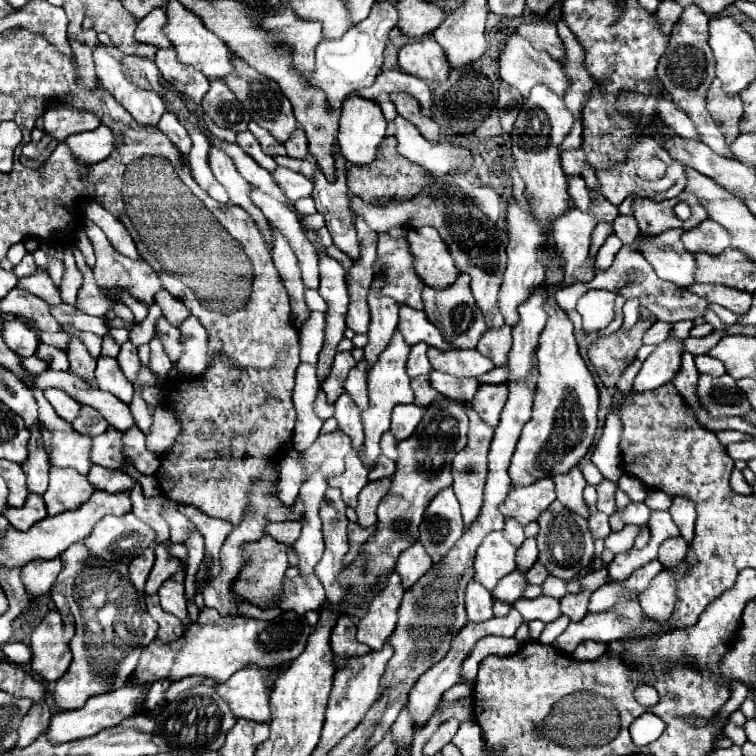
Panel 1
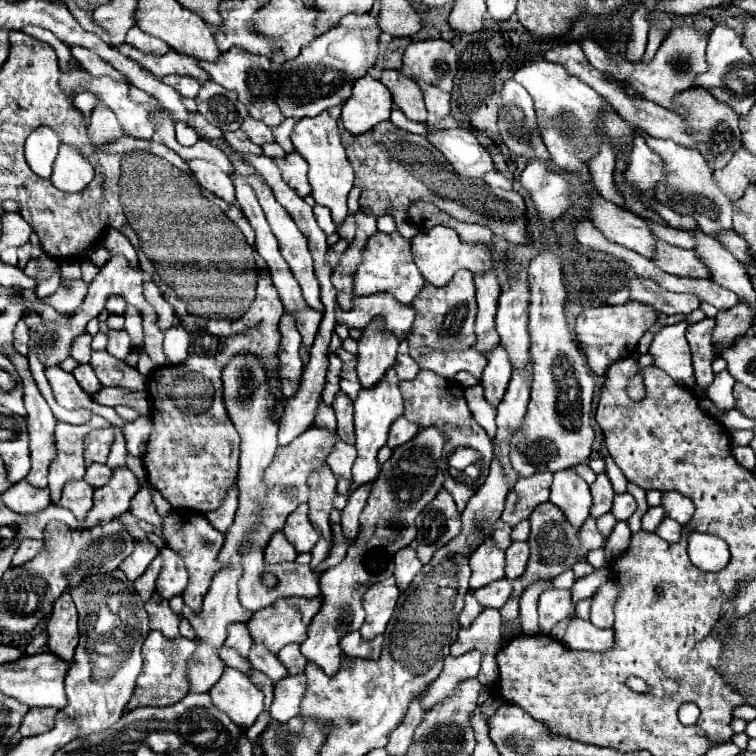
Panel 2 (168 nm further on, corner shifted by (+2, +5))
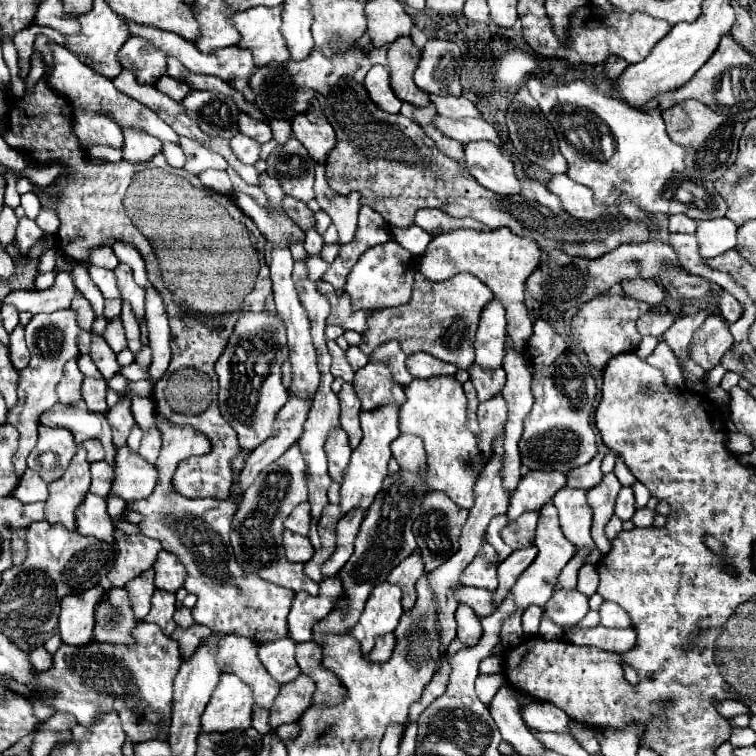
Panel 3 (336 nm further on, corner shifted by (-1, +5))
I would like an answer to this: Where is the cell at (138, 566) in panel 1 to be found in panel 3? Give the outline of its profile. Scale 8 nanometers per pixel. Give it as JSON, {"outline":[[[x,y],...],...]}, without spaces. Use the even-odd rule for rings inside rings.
{"outline":[[[127,534],[125,538],[117,540],[117,558],[115,566],[107,574],[111,586],[121,588],[135,576],[149,570],[157,558],[157,554],[163,550],[159,540],[147,538],[143,534]]]}

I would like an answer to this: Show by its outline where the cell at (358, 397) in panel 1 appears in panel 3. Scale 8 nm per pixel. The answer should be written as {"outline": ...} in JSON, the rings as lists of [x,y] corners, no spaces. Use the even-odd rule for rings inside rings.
{"outline":[[[327,340],[327,348],[329,348],[329,354],[331,354],[331,358],[333,358],[331,374],[343,378],[345,382],[353,382],[353,374],[355,374],[355,372],[353,372],[351,366],[347,364],[345,352],[335,344],[335,340]]]}

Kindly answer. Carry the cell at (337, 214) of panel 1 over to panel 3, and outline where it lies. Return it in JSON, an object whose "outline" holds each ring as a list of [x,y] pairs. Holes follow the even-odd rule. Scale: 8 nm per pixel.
{"outline":[[[317,100],[311,102],[311,110],[307,110],[307,114],[295,114],[293,136],[307,148],[309,156],[319,164],[325,164],[329,150],[335,148],[335,130],[327,122]]]}

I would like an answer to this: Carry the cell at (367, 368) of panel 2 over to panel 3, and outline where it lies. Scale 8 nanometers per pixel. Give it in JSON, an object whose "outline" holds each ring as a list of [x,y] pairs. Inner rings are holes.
{"outline":[[[369,362],[365,368],[357,370],[353,386],[361,400],[361,410],[375,410],[375,406],[385,406],[387,402],[401,406],[405,398],[403,388],[393,382],[391,372],[383,362]]]}

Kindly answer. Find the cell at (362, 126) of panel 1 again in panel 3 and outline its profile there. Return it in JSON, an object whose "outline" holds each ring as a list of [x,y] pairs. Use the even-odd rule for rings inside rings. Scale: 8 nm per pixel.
{"outline":[[[373,66],[369,70],[369,74],[365,76],[365,88],[371,96],[371,100],[383,108],[385,112],[397,114],[403,106],[403,102],[395,96],[395,92],[391,90],[391,82],[389,82],[389,70],[385,66]]]}

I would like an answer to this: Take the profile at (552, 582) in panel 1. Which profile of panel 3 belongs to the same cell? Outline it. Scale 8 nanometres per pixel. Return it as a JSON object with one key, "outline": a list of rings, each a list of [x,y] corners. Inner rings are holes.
{"outline":[[[529,606],[523,614],[523,632],[527,638],[539,634],[539,620],[543,616],[543,608],[539,606]]]}

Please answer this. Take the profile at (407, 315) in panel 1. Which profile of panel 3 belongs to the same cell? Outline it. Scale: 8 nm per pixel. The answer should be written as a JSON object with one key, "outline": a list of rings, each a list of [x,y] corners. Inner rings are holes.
{"outline":[[[319,280],[317,286],[319,286],[319,292],[325,294],[327,300],[331,302],[331,314],[327,318],[327,324],[337,324],[343,330],[355,330],[359,334],[363,334],[367,330],[367,318],[371,316],[371,312],[355,310],[351,306],[351,300],[349,300],[347,294],[337,296],[333,286],[323,282],[323,280]]]}

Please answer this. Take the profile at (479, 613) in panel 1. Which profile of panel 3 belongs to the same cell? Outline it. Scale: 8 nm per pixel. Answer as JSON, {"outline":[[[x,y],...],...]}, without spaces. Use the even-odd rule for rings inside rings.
{"outline":[[[459,606],[455,612],[455,620],[457,620],[457,638],[465,646],[475,646],[483,634],[477,614],[469,606]]]}

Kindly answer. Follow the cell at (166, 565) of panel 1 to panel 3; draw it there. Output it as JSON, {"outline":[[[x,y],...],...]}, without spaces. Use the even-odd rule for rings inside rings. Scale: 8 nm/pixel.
{"outline":[[[145,570],[139,578],[133,578],[131,582],[127,582],[125,588],[129,592],[129,600],[131,600],[135,620],[141,622],[149,612],[149,600],[151,600],[151,594],[155,590],[153,570]]]}

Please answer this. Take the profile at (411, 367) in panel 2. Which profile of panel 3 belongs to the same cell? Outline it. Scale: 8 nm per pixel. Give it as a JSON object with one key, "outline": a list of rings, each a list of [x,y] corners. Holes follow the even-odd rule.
{"outline":[[[391,340],[391,342],[379,346],[379,348],[369,356],[369,360],[371,360],[371,358],[383,358],[383,362],[387,362],[387,366],[391,366],[391,374],[393,374],[395,382],[399,382],[399,384],[409,384],[409,382],[413,380],[413,376],[411,376],[409,370],[407,370],[407,364],[405,364],[407,356],[405,356],[405,352],[401,350],[399,342],[393,342],[393,340]]]}

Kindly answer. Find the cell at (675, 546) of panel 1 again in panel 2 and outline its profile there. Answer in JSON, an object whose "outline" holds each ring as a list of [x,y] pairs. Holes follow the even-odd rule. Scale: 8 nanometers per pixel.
{"outline":[[[664,518],[664,522],[658,526],[656,534],[658,534],[662,540],[666,540],[666,542],[676,544],[676,542],[680,542],[680,536],[682,536],[682,526],[680,526],[676,520]]]}

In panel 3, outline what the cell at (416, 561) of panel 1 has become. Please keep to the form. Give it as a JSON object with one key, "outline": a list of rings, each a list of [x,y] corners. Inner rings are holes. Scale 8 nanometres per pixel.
{"outline":[[[411,554],[407,556],[397,568],[391,570],[391,574],[387,576],[387,582],[399,586],[403,590],[403,600],[401,606],[405,612],[413,610],[415,600],[417,600],[417,592],[415,592],[415,584],[417,580],[423,576],[423,560],[419,554]]]}

